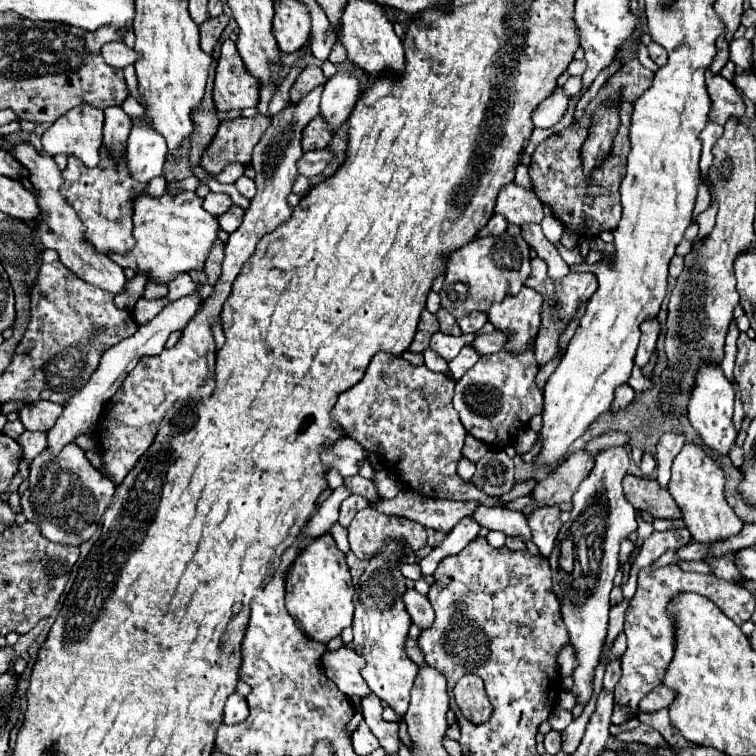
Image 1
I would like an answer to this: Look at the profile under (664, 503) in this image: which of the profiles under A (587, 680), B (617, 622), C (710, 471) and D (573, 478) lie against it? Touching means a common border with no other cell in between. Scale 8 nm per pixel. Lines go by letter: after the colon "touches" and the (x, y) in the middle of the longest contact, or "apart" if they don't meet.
A: touches (624, 494)
B: apart
C: touches (674, 502)
D: apart

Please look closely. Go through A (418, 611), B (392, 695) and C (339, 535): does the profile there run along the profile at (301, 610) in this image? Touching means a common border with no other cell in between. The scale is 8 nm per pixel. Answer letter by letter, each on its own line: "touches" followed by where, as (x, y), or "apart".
A: apart
B: touches (353, 605)
C: touches (335, 542)

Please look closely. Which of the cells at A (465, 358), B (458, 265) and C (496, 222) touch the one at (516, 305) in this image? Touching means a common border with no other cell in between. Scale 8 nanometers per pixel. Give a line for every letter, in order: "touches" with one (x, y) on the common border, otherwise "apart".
A: apart
B: touches (504, 297)
C: apart

